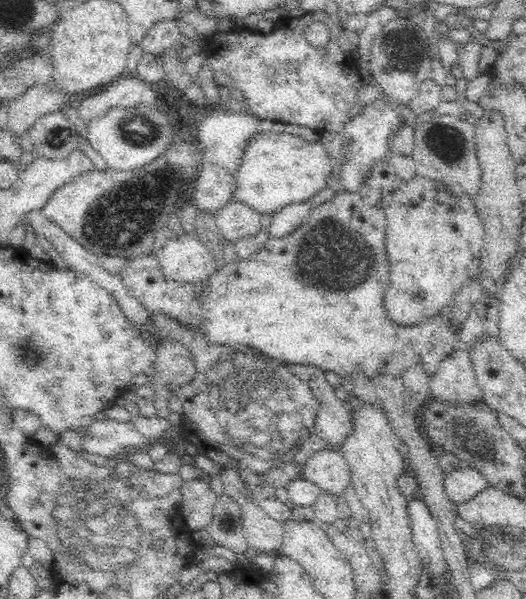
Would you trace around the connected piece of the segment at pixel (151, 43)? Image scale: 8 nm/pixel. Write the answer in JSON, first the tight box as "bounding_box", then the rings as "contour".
{"bounding_box":[139,20,181,55],"contour":[[[178,20],[158,21],[139,44],[144,53],[160,55],[174,48],[180,42],[181,33]]]}

